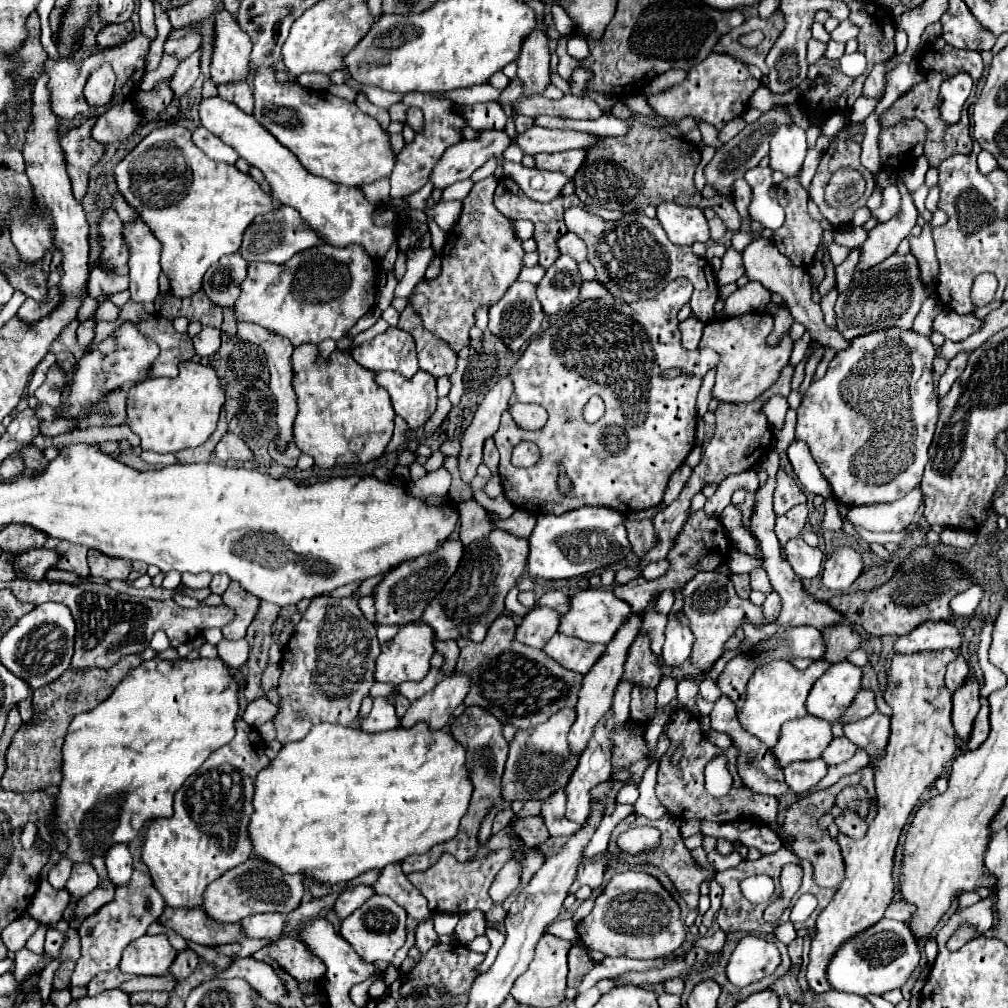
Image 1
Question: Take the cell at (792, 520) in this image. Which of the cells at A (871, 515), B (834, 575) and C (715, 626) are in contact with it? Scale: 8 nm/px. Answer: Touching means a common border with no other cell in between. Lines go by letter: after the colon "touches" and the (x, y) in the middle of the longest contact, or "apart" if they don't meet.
A: apart
B: apart
C: apart

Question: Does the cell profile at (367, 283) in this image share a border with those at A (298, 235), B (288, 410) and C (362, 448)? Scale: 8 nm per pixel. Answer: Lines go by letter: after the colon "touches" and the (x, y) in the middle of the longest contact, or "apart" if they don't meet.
A: touches (288, 259)
B: touches (268, 330)
C: touches (306, 342)

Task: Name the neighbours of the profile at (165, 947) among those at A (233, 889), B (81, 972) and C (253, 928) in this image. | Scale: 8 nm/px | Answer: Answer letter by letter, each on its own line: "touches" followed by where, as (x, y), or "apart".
A: apart
B: touches (126, 947)
C: apart

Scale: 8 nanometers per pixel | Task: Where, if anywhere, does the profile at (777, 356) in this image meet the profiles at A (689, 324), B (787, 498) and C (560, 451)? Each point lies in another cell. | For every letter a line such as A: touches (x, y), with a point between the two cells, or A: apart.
A: touches (702, 335)
B: apart
C: touches (715, 351)

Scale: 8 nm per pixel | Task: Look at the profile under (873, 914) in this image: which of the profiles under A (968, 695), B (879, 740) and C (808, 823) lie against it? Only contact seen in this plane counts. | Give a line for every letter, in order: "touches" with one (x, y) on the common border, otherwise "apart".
A: touches (950, 715)
B: touches (886, 743)
C: touches (841, 855)

